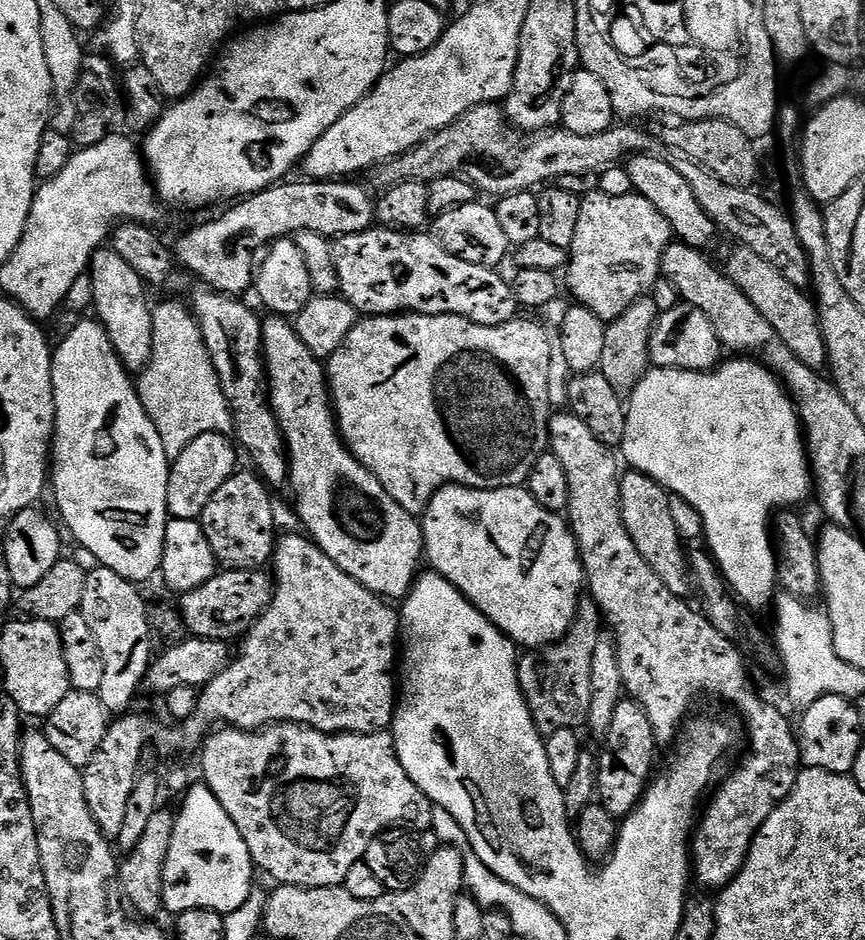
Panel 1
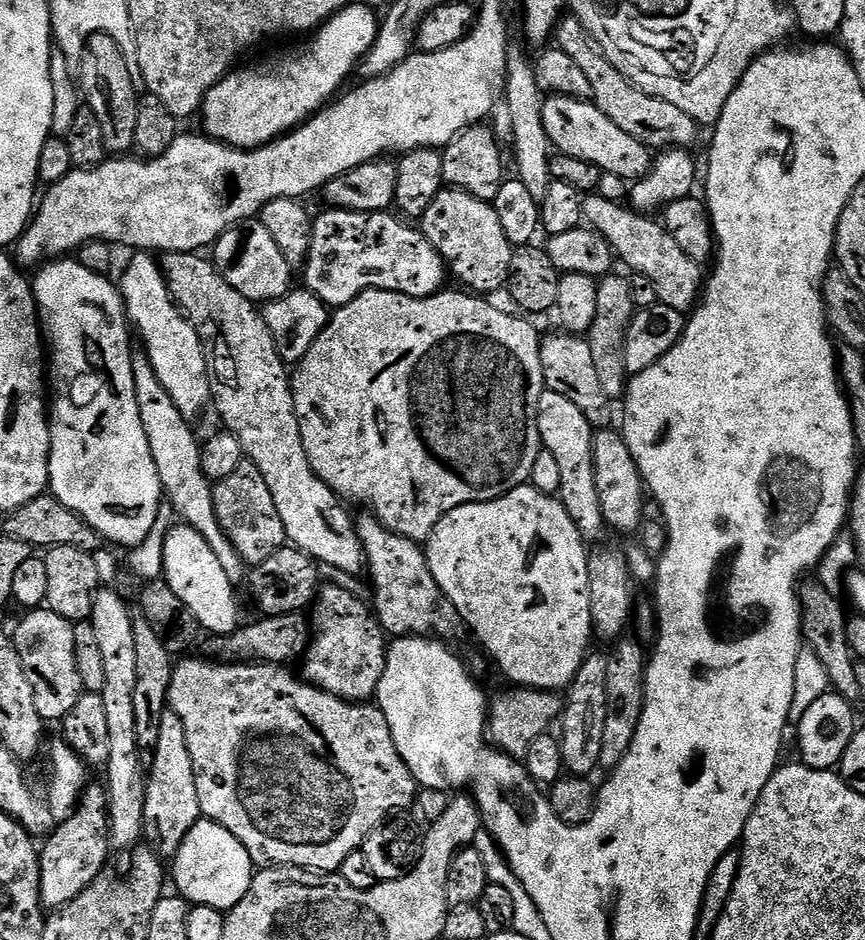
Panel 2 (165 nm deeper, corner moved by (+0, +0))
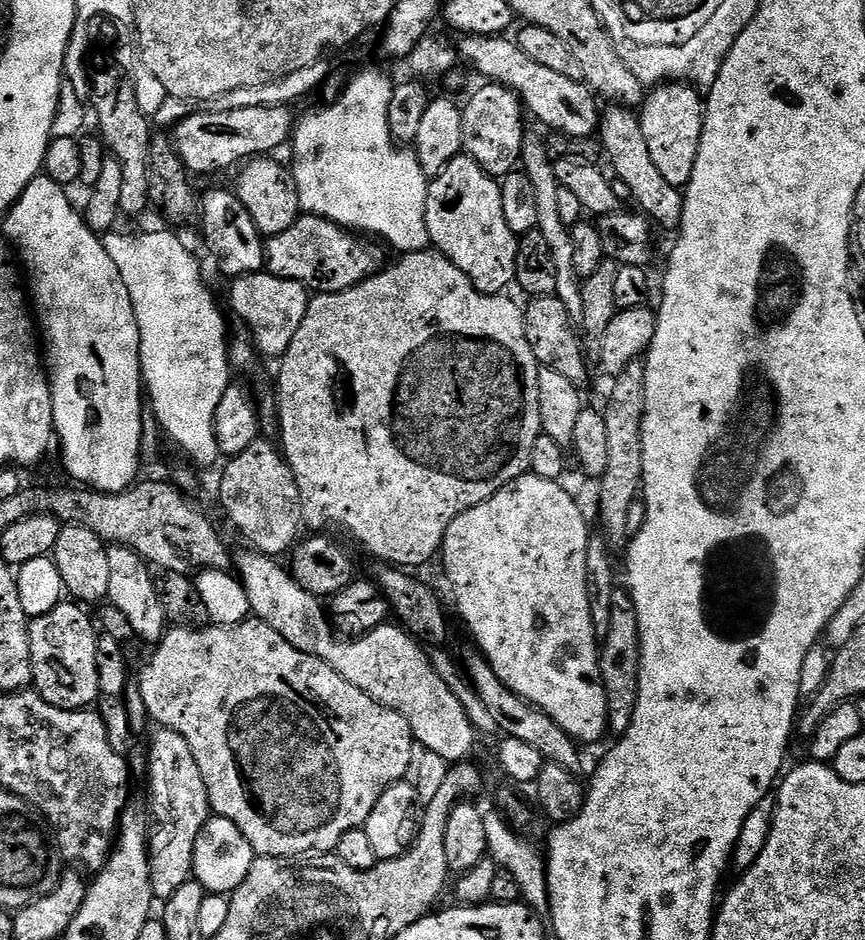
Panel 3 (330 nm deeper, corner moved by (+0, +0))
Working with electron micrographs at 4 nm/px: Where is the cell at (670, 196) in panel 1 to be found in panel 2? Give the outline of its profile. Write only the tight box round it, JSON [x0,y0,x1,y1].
[542,95,654,182]

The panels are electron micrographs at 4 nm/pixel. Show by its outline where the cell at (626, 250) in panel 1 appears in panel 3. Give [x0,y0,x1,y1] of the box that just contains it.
[639,82,704,189]

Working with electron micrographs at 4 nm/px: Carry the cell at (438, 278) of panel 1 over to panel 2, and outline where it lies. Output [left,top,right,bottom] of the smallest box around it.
[302,207,446,310]

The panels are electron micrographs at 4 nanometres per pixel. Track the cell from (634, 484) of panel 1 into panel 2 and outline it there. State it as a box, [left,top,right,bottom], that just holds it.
[594,430,646,533]

